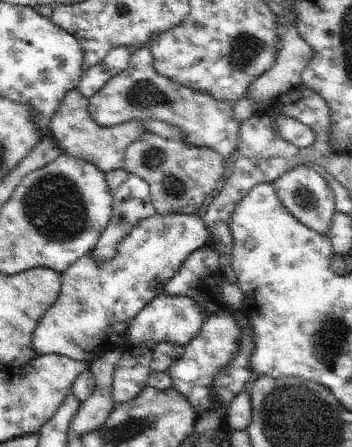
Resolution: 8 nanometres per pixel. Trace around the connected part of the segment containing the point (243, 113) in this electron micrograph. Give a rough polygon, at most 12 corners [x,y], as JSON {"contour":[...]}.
{"contour":[[288,18],[277,63],[234,104],[238,122],[303,86],[314,49]]}

